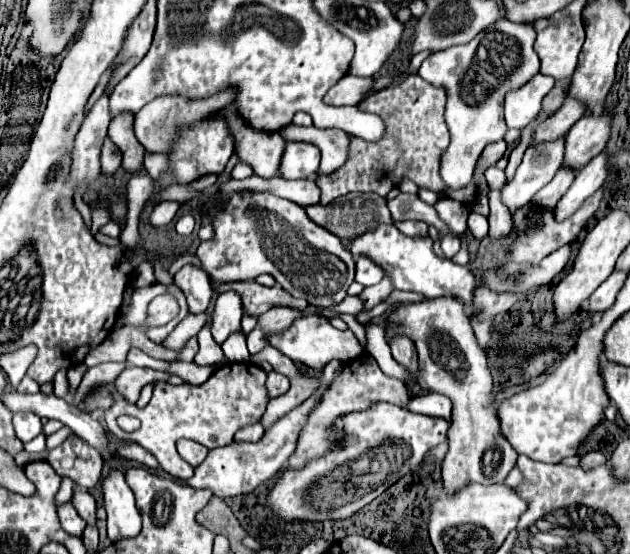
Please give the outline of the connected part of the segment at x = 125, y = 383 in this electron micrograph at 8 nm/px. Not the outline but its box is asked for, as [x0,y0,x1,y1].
[115,366,171,404]

